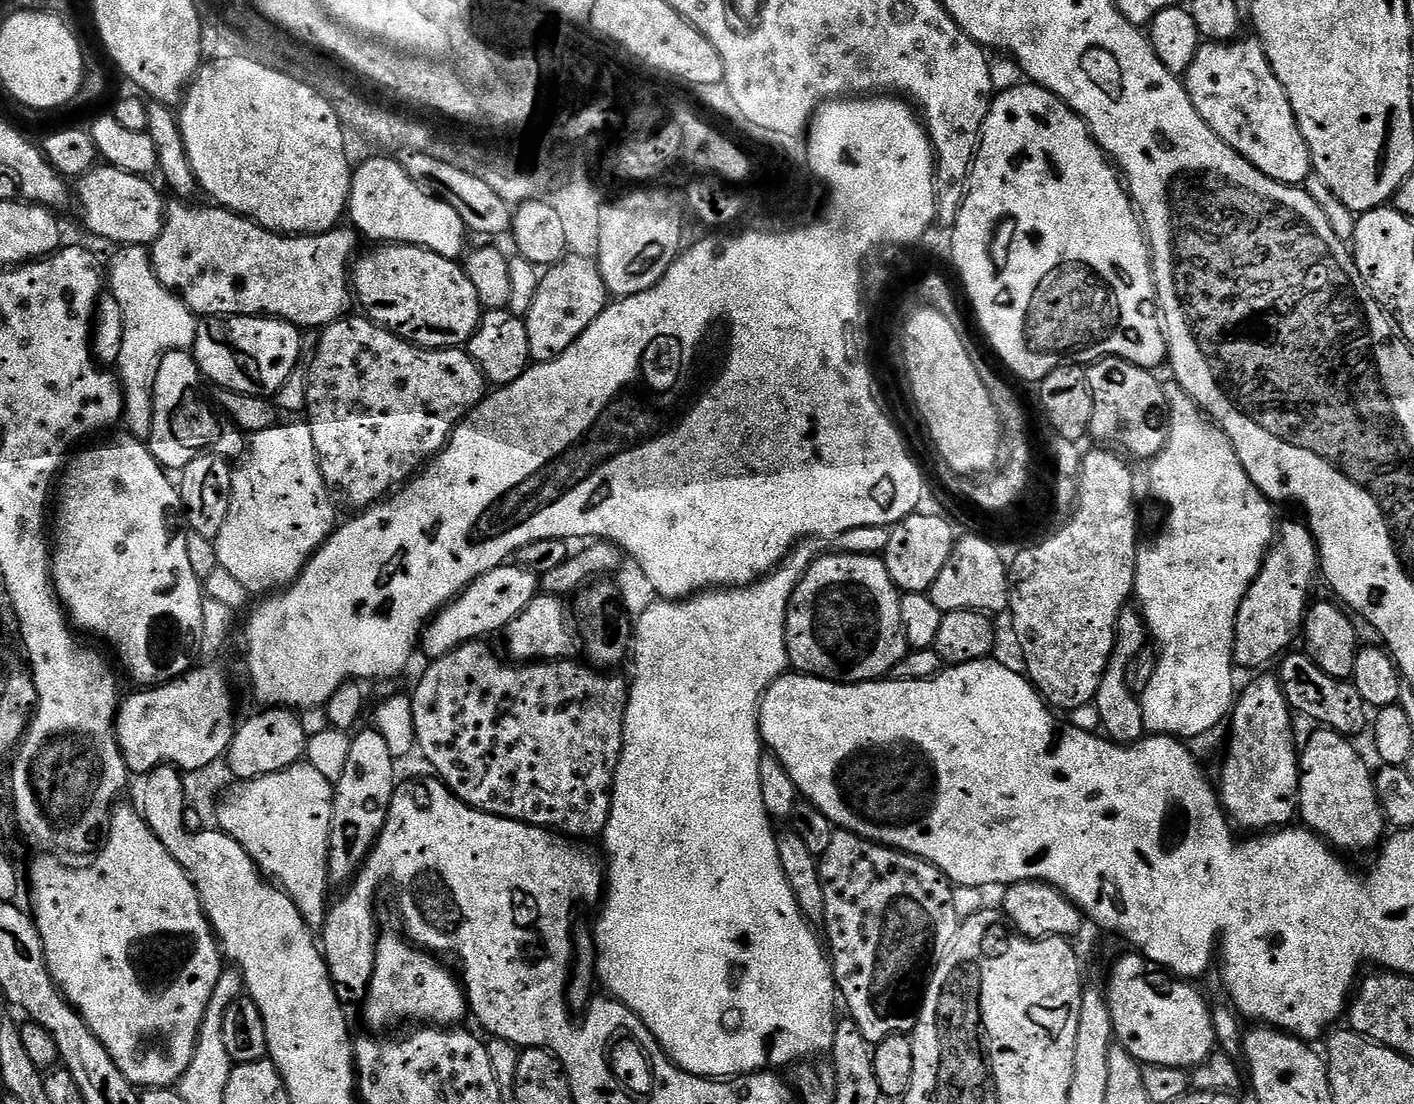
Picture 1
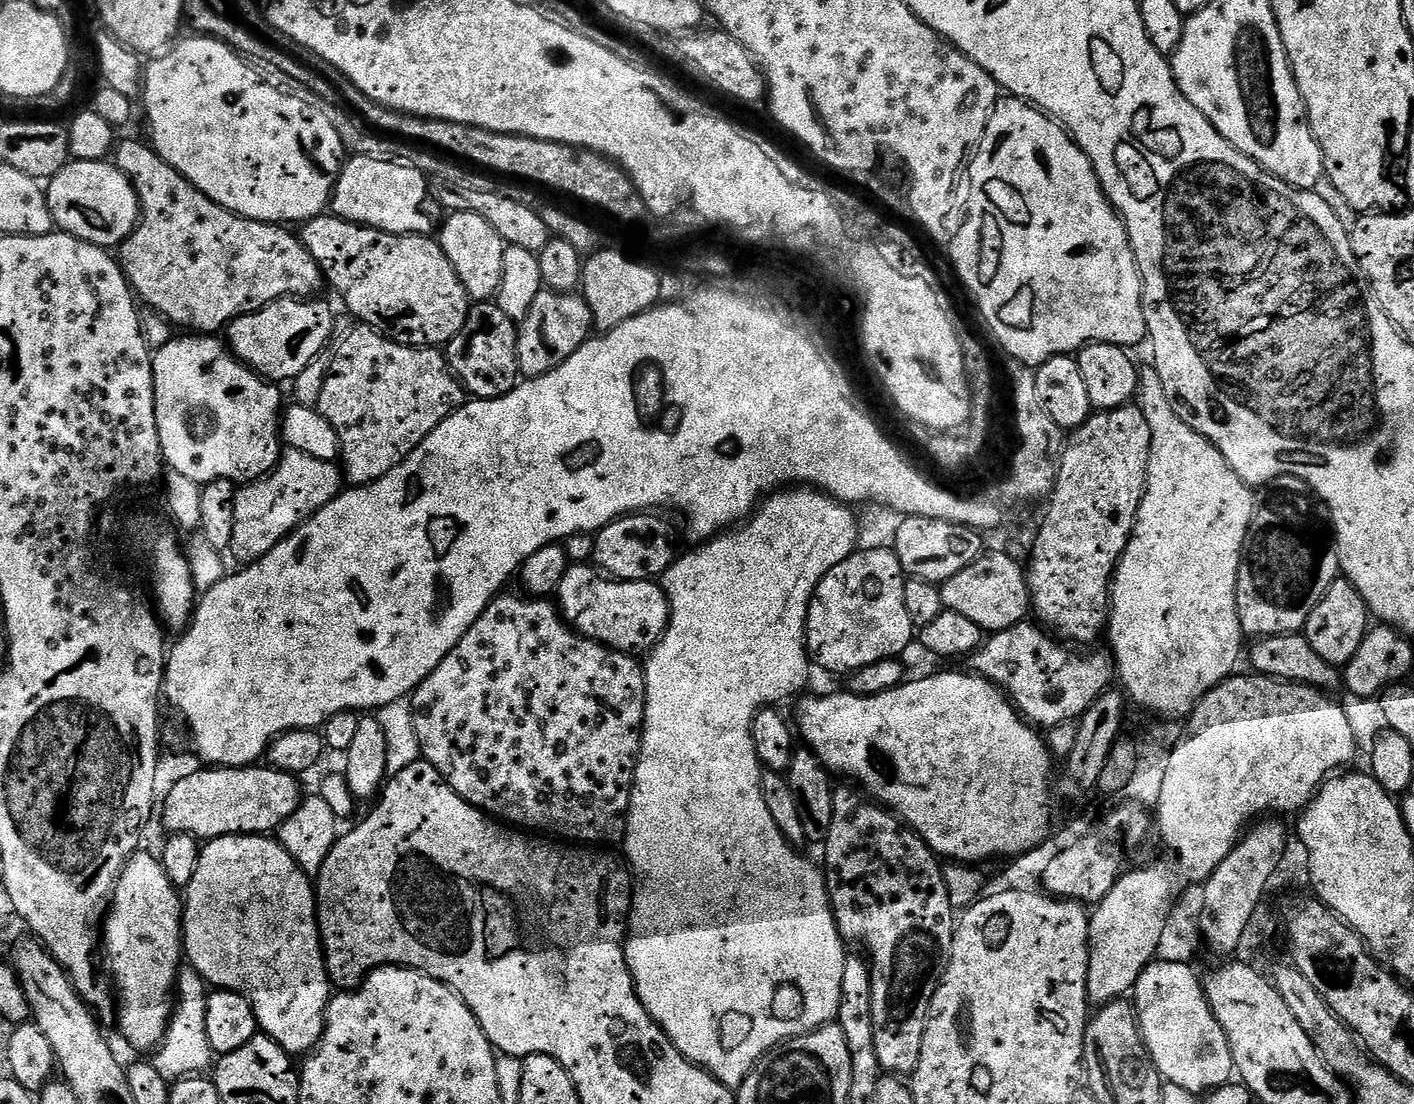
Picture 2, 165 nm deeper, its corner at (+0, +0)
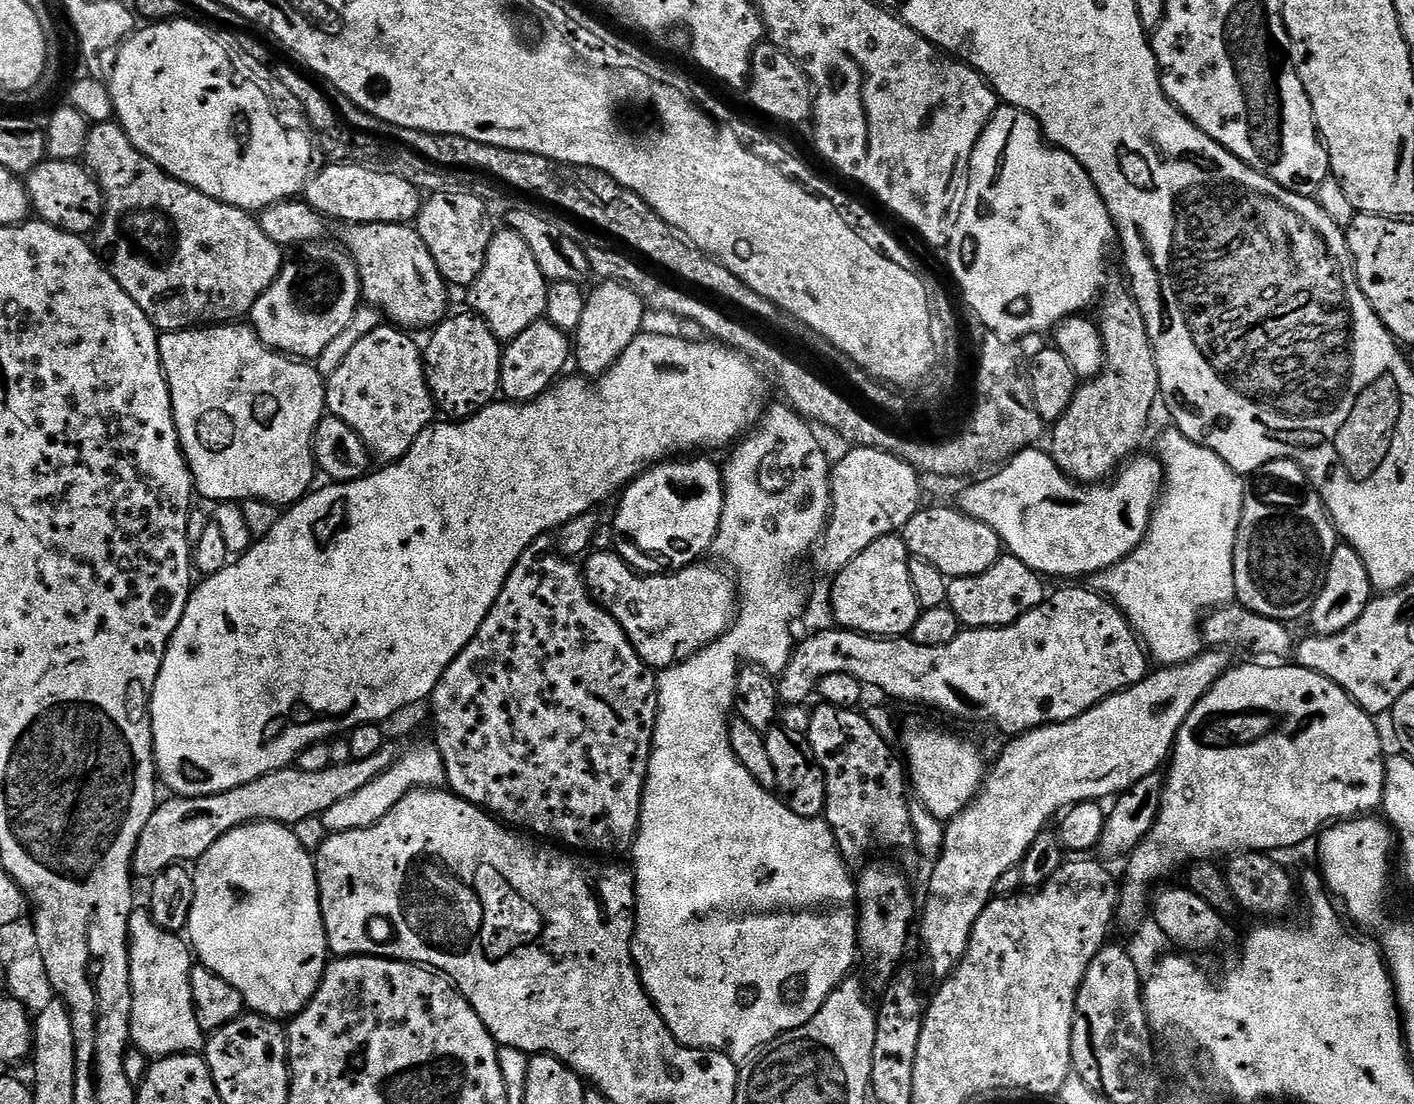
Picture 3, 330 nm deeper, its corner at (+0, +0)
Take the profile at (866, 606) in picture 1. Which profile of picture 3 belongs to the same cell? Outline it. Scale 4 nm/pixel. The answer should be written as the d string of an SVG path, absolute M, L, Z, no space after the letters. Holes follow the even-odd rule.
M903 535L878 538L854 562L835 573L832 584L832 616L847 632L861 632L867 636L904 638L911 633L921 614L920 603L910 582L908 547Z

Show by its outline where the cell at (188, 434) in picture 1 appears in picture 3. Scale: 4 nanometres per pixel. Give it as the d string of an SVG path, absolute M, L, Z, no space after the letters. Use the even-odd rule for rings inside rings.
M233 322L219 326L197 326L195 328L188 329L186 332L165 332L159 337L158 351L160 354L160 365L164 367L164 377L168 379L168 389L170 390L170 398L172 399L172 417L176 423L176 433L180 439L180 449L184 451L184 457L188 463L188 469L192 471L192 483L195 491L199 493L199 495L201 492L206 499L212 500L211 502L243 502L246 500L265 500L265 502L268 504L274 504L277 506L291 506L295 504L296 501L302 500L308 495L310 489L313 487L312 479L314 479L315 476L318 476L316 456L312 452L312 439L316 433L318 422L324 417L324 415L326 415L326 380L325 377L321 376L320 373L316 371L315 367L313 367L311 363L301 362L299 359L272 351L272 349L266 347L265 344L263 344L261 340L256 337L256 334L252 331L251 327L244 325L243 328L242 325L243 323Z

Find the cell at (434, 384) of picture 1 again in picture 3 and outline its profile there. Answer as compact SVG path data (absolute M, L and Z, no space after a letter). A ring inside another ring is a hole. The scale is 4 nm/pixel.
M395 326L370 330L362 342L354 342L350 354L342 358L342 366L326 380L327 411L346 422L380 462L403 458L438 412L428 389L421 345L408 336L407 331Z

